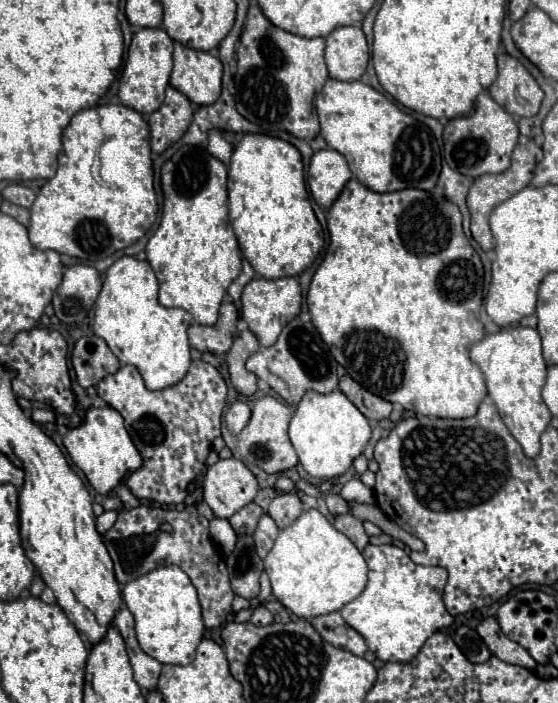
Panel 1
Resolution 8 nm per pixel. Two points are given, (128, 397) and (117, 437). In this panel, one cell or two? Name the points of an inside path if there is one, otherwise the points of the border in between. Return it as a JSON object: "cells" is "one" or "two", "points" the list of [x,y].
{"cells":"two","points":[[108,405],[115,408],[124,417],[126,430],[143,460],[142,466],[135,472],[132,472],[124,482]]}

